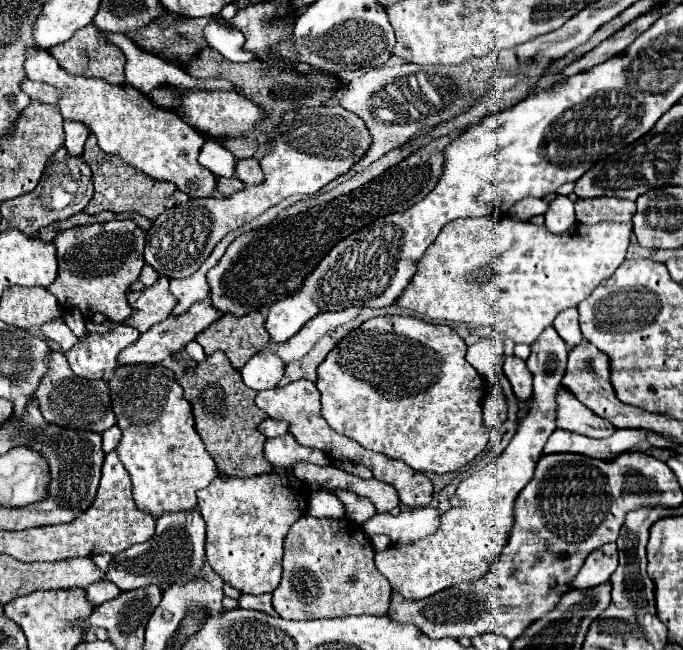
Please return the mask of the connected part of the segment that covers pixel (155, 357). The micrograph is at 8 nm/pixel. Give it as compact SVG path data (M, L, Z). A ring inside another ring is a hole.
M196 302L190 306L188 312L180 314L180 316L168 316L166 320L162 320L160 324L154 324L148 332L144 332L136 344L124 348L124 352L120 352L120 364L142 364L142 362L144 364L160 364L162 360L184 350L184 346L190 340L194 340L196 334L200 334L216 318L218 318L216 308L212 308L208 302Z

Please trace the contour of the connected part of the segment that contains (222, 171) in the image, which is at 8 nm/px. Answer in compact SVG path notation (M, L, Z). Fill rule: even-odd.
M208 140L198 156L198 162L208 168L214 176L234 176L234 166L236 166L236 158L230 150L226 150L224 146Z

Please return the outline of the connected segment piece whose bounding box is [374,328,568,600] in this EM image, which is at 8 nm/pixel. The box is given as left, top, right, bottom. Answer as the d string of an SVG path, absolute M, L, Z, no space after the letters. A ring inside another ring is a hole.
M546 328L532 344L532 354L526 360L528 370L534 376L536 404L532 404L532 414L520 422L516 436L498 458L458 484L456 496L464 502L464 508L444 512L436 534L410 544L392 544L386 550L376 552L374 564L378 572L388 578L392 592L400 594L404 600L422 600L454 584L484 576L492 562L498 560L512 528L514 498L528 480L532 480L534 466L542 456L542 446L556 430L552 420L552 396L556 396L556 384L560 384L564 376L566 356L568 346L564 340L556 336L554 328Z

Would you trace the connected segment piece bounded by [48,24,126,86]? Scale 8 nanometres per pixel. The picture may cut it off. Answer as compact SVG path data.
M94 24L84 26L70 40L66 40L64 44L54 46L48 52L58 60L58 64L66 72L70 72L74 76L96 76L96 78L102 78L102 80L106 80L108 84L114 84L114 86L122 86L124 84L124 64L126 64L126 58L124 58L124 54L116 46L106 42L104 34Z

